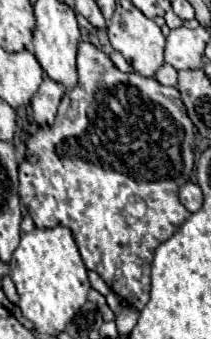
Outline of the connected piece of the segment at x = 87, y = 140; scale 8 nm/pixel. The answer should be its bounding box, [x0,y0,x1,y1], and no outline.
[19,40,195,310]

